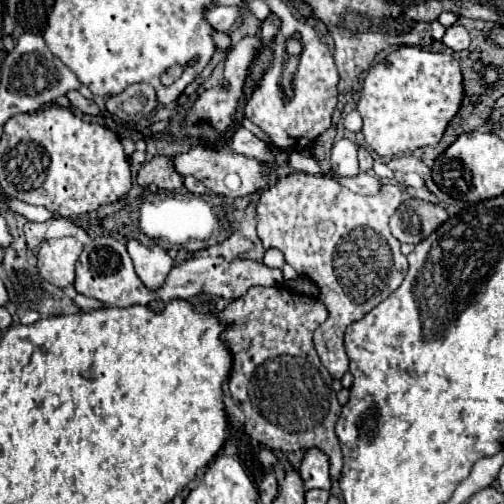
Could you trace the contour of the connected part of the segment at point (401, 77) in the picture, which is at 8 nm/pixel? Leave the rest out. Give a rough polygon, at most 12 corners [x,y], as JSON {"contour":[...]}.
{"contour":[[399,47],[357,111],[379,157],[437,145],[465,97],[449,53]]}

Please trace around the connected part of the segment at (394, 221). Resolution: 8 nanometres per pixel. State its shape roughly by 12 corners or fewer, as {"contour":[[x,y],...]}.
{"contour":[[405,199],[389,227],[401,243],[421,243],[445,219],[441,205]]}

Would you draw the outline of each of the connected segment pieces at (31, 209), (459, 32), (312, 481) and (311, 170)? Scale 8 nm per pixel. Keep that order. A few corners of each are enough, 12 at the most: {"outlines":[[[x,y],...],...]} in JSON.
{"outlines":[[[3,195],[9,209],[27,217],[29,221],[43,223],[57,217],[47,207],[27,205],[19,199]],[[465,27],[447,29],[443,43],[453,51],[469,47],[471,37]],[[309,449],[299,471],[305,489],[331,489],[329,459]],[[291,153],[285,165],[293,171],[323,175],[311,155]]]}

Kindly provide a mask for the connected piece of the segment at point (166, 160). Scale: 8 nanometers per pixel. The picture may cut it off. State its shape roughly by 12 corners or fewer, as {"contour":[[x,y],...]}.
{"contour":[[157,155],[143,163],[137,183],[161,191],[183,189],[173,159]]}

